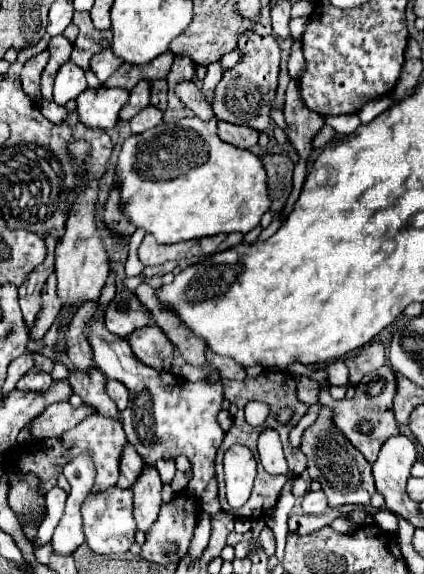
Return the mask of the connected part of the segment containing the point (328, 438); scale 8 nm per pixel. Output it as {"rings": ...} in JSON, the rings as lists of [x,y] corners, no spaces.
{"rings":[[[319,403],[319,417],[303,433],[301,451],[307,457],[309,477],[323,485],[323,493],[327,495],[331,509],[341,505],[369,505],[369,499],[375,493],[371,465],[353,445],[349,445],[349,441],[345,441],[345,437],[341,437],[341,433],[337,433],[337,429],[333,429],[329,407]]]}

